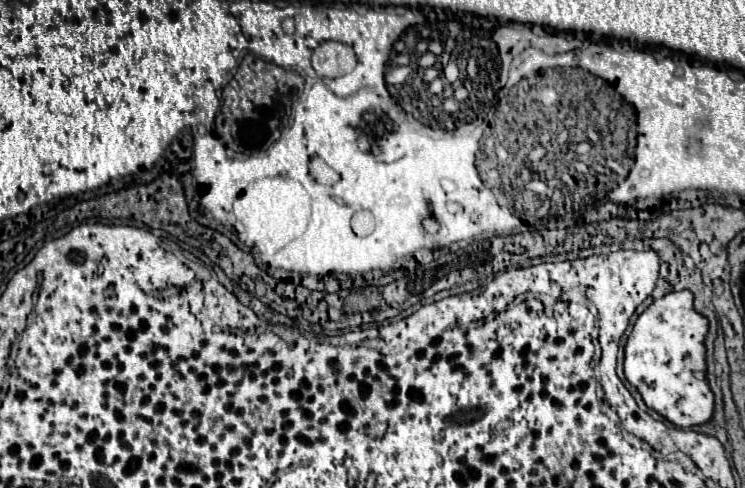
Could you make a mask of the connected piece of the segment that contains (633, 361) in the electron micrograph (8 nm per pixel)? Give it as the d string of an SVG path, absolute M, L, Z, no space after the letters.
M670 292L654 300L634 322L624 348L624 374L626 380L640 392L648 408L656 410L672 424L690 428L704 424L714 412L714 394L706 382L704 336L708 320L692 306L692 292Z

